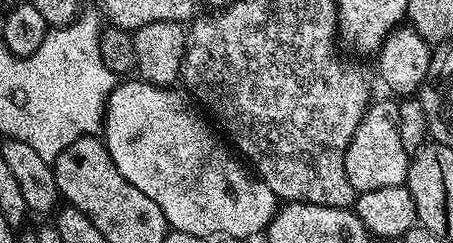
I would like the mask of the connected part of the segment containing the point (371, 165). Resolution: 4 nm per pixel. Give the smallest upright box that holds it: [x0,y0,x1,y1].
[344,98,410,193]

